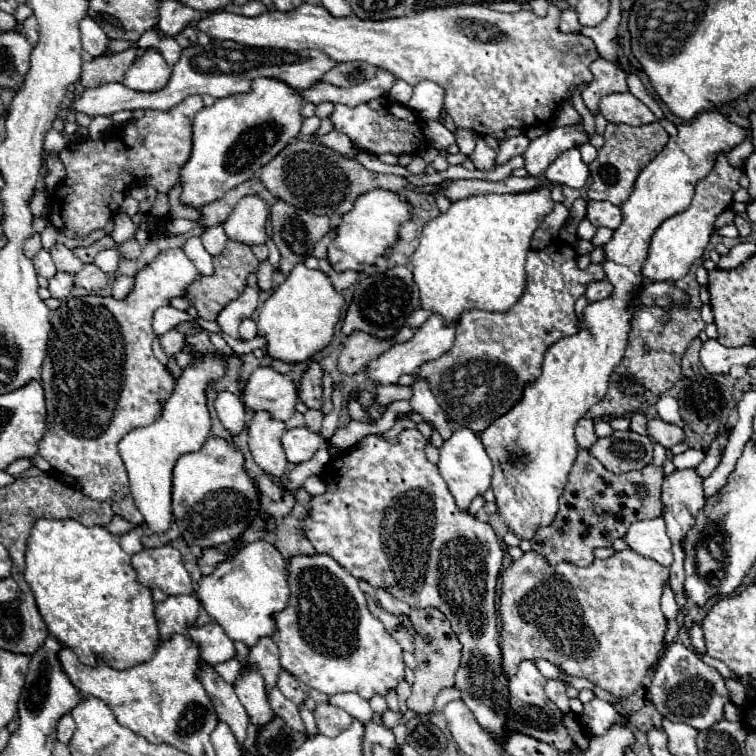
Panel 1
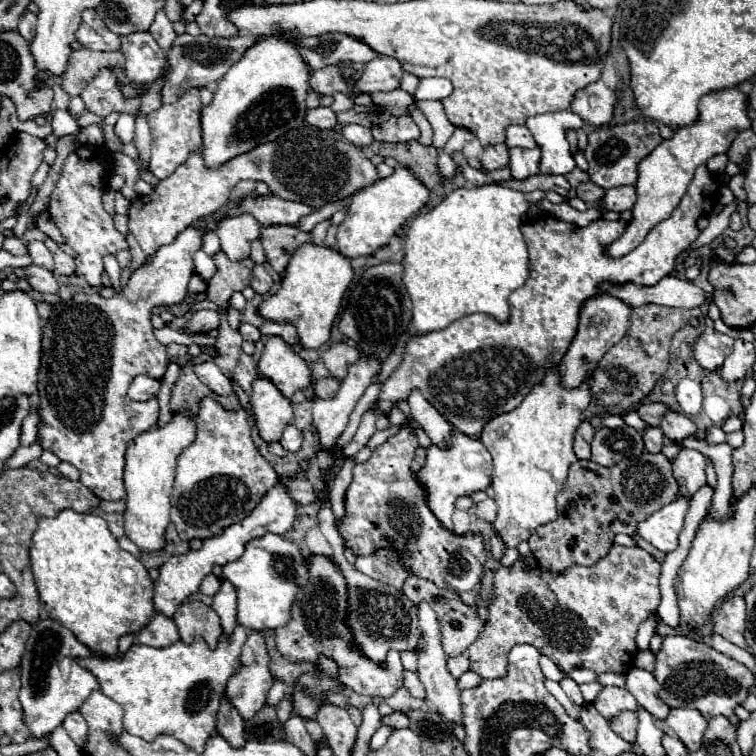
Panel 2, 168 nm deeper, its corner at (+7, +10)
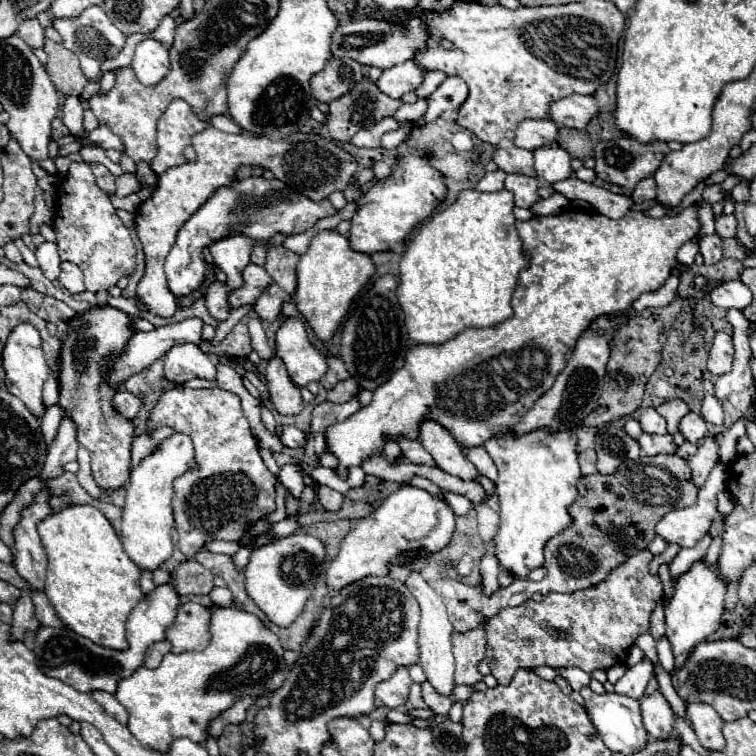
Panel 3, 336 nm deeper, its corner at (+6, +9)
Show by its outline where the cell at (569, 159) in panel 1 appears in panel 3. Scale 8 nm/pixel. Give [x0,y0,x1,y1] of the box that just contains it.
[533,147,571,183]

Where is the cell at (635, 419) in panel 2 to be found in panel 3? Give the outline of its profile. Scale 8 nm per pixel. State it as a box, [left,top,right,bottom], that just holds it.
[639,407,667,433]

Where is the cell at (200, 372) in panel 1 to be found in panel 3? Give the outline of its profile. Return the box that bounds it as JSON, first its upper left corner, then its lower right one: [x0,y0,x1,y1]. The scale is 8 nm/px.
[121,433,193,571]

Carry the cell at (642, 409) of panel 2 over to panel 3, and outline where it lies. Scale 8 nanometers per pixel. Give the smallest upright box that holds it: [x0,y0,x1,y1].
[655,399,689,435]

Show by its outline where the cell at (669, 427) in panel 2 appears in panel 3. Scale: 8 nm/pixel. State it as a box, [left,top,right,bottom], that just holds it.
[679,413,707,443]

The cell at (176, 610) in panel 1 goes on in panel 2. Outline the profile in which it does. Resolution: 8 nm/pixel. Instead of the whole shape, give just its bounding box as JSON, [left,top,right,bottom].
[138,614,178,648]

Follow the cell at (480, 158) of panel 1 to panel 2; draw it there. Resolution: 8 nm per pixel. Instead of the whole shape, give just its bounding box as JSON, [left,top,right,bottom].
[480,144,510,170]

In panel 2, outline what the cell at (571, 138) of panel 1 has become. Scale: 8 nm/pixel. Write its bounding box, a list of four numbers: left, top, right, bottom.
[510,148,540,180]

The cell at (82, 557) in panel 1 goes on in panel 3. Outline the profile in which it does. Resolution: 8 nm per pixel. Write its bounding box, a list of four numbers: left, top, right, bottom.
[37,505,143,649]

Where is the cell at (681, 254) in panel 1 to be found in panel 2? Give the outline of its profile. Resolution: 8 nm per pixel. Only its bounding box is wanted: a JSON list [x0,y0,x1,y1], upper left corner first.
[372,166,718,438]

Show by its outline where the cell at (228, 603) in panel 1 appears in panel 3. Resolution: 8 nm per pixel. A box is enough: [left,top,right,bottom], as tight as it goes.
[243,533,325,627]

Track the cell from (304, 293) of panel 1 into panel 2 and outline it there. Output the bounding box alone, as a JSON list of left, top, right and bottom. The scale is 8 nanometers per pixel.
[260,242,354,348]

